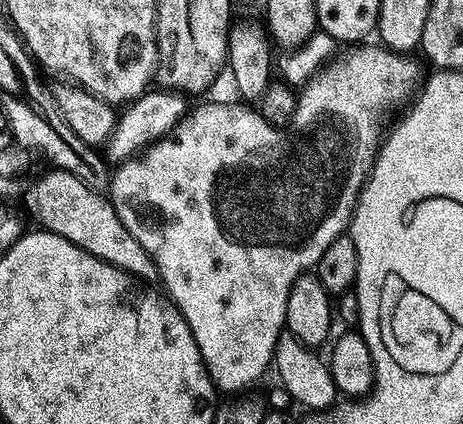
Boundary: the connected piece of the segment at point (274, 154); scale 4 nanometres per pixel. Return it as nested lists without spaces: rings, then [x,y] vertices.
[[[365,44],[356,47],[345,61],[329,64],[324,72],[324,105],[328,105],[328,117],[320,125],[322,133],[320,141],[311,139],[309,149],[304,153],[304,161],[296,161],[292,153],[284,157],[284,133],[279,128],[269,125],[259,112],[252,113],[247,104],[238,105],[200,105],[196,110],[189,112],[176,124],[170,135],[155,144],[150,144],[143,150],[142,155],[135,159],[117,164],[110,177],[110,200],[116,209],[118,219],[146,247],[146,251],[154,259],[156,269],[160,272],[160,281],[165,285],[167,296],[173,305],[179,309],[180,314],[186,319],[194,339],[198,343],[198,351],[204,360],[204,368],[212,378],[213,386],[224,393],[236,393],[247,385],[252,385],[273,364],[276,351],[276,341],[285,332],[286,305],[290,298],[291,287],[300,276],[311,270],[322,259],[322,251],[334,243],[349,228],[352,212],[356,210],[356,200],[360,197],[360,190],[364,188],[365,181],[372,167],[374,156],[378,151],[378,137],[376,141],[376,109],[388,109],[392,101],[400,101],[412,89],[416,81],[416,65],[412,59],[399,55],[375,44]]]

